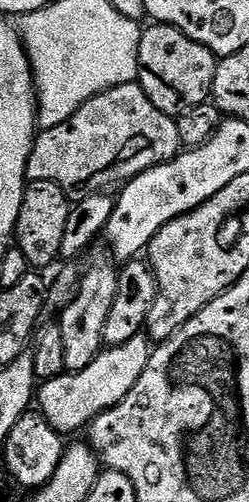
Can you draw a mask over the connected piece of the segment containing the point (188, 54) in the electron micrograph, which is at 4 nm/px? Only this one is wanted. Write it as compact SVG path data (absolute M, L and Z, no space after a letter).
M150 23L142 29L137 84L142 86L148 99L160 107L160 111L177 115L211 100L218 63L219 58L214 56L213 51L184 35L184 31L175 25Z

